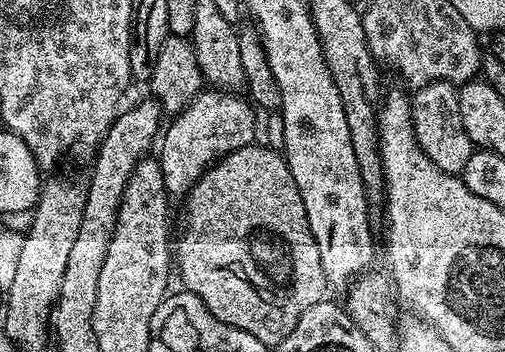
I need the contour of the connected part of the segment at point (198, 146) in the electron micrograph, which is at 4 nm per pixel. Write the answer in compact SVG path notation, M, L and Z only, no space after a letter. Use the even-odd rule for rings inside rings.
M215 87L205 88L181 113L167 122L158 141L158 160L162 179L166 179L169 194L186 195L198 183L205 169L215 165L227 153L238 151L253 144L256 137L257 110L251 100L236 91L225 91Z

